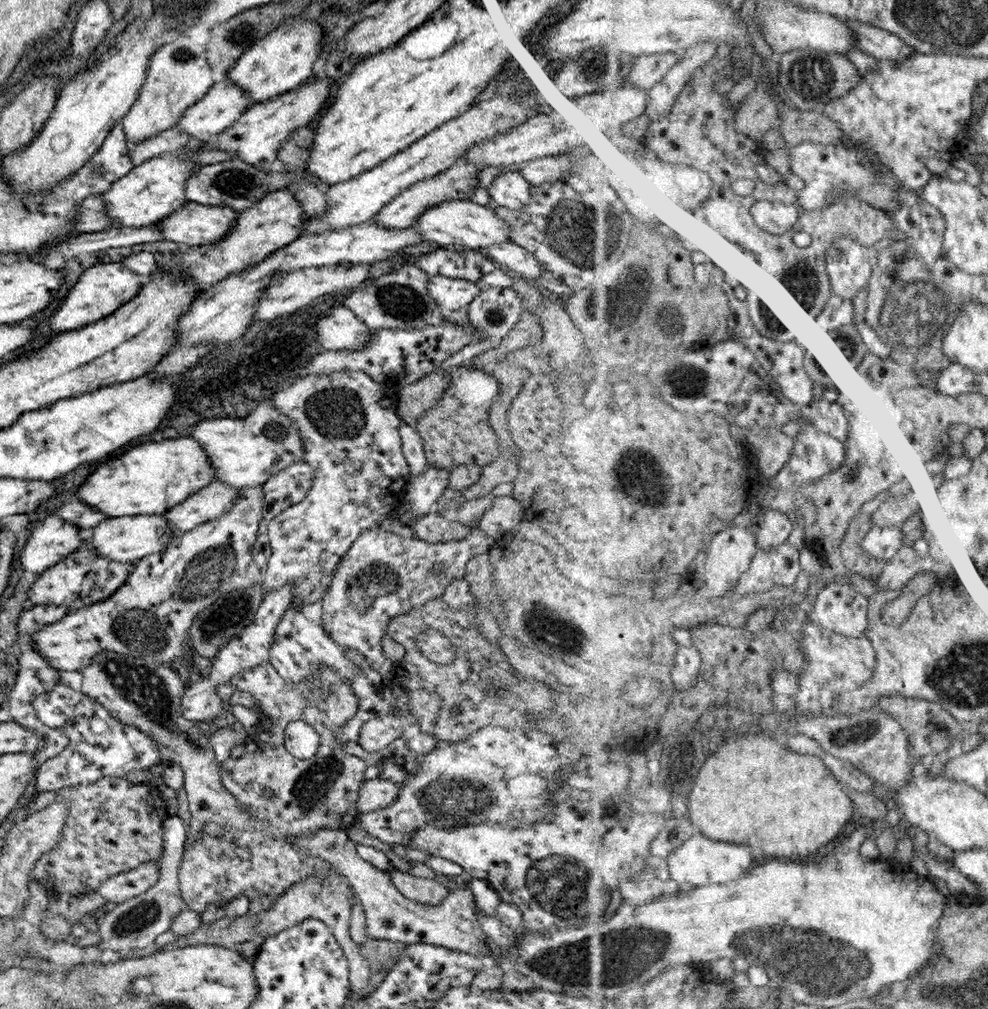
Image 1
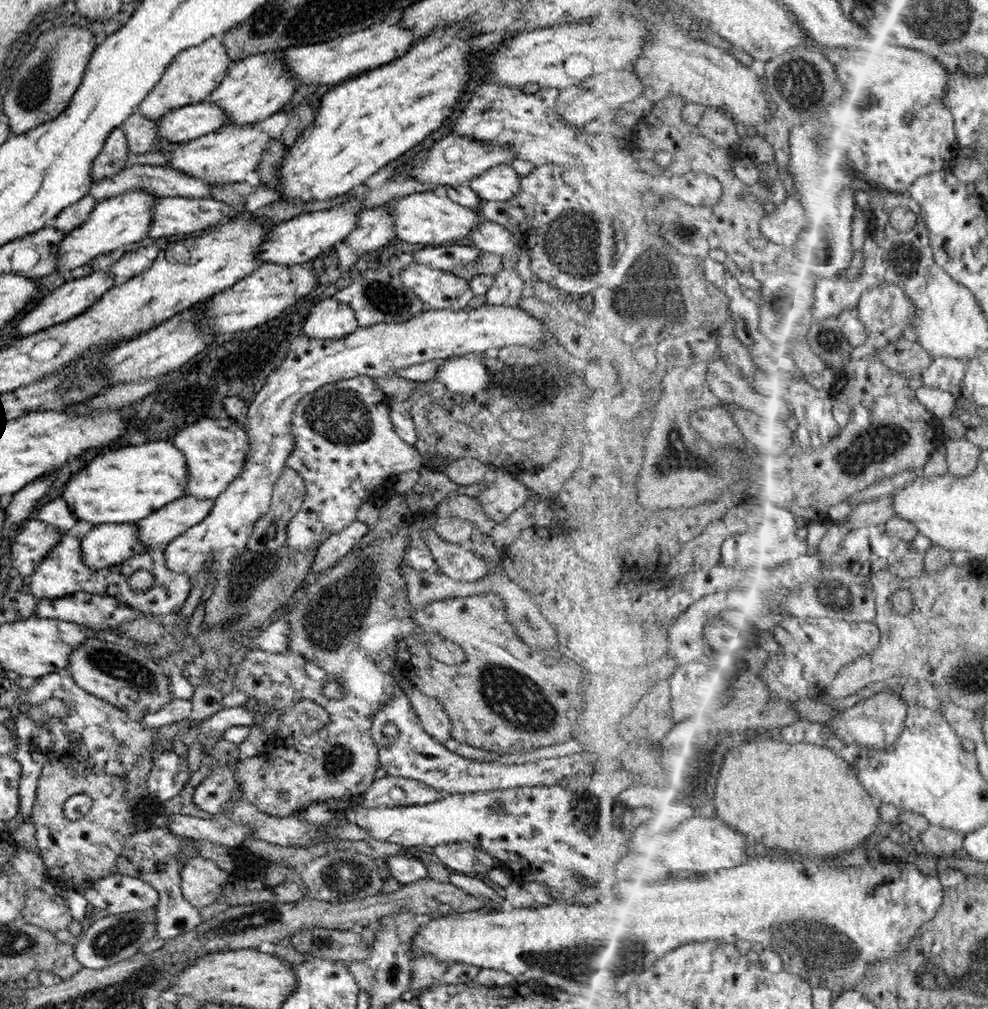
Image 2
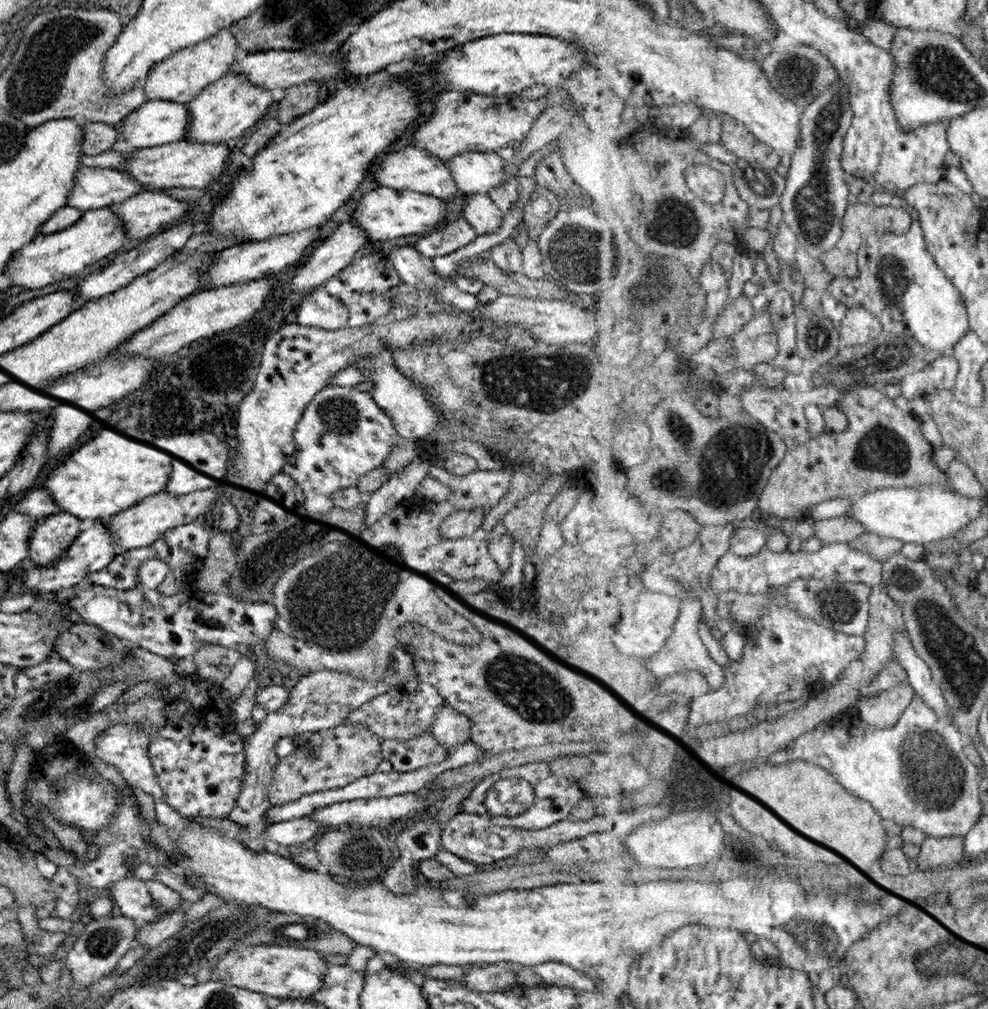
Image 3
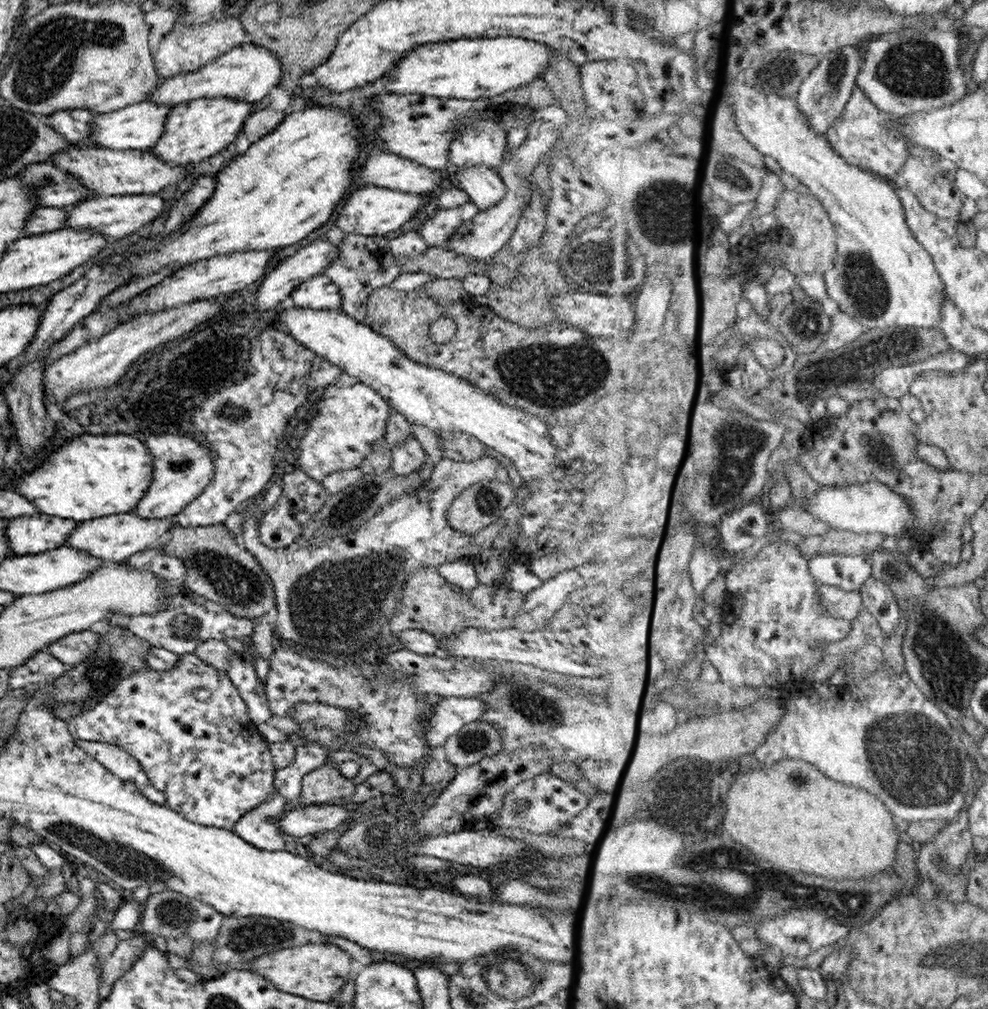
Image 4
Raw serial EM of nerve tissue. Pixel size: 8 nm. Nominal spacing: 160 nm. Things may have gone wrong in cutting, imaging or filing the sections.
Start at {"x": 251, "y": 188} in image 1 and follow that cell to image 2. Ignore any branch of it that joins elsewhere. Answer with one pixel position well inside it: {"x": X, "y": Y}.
{"x": 161, "y": 181}

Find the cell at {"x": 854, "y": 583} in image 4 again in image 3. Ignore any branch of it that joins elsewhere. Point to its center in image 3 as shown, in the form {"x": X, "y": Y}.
{"x": 756, "y": 574}

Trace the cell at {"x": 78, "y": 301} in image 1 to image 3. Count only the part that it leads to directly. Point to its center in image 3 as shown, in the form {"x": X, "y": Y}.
{"x": 26, "y": 322}

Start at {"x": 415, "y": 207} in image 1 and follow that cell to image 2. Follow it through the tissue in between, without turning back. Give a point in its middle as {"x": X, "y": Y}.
{"x": 374, "y": 228}

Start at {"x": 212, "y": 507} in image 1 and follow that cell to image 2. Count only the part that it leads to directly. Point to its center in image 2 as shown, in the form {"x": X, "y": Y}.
{"x": 157, "y": 530}

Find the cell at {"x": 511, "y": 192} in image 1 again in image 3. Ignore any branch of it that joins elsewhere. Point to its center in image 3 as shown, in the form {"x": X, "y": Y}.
{"x": 474, "y": 172}

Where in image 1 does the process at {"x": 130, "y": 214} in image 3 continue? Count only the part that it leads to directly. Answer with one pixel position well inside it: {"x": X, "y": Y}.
{"x": 195, "y": 225}

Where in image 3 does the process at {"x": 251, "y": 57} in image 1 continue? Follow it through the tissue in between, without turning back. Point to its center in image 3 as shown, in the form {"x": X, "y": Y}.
{"x": 222, "y": 113}

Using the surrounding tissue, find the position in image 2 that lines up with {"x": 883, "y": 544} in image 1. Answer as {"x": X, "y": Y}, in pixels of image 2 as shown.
{"x": 890, "y": 534}

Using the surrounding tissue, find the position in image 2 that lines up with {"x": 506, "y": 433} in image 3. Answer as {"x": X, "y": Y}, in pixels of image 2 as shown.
{"x": 508, "y": 433}

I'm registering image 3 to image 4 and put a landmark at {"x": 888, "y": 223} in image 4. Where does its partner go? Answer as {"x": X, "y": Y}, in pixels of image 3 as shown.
{"x": 894, "y": 226}

